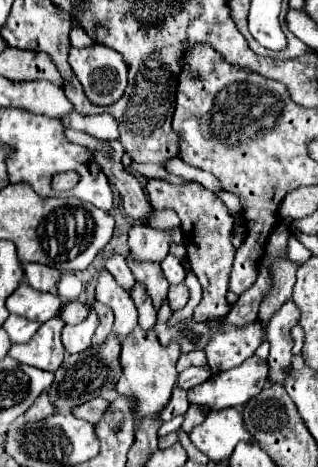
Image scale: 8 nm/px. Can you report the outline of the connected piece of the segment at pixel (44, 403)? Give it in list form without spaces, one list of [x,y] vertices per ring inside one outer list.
[[[44,391],[34,401],[34,407],[30,407],[30,411],[26,411],[26,421],[40,421],[52,413],[54,413],[54,403],[50,403],[50,395],[48,395],[48,391]]]

